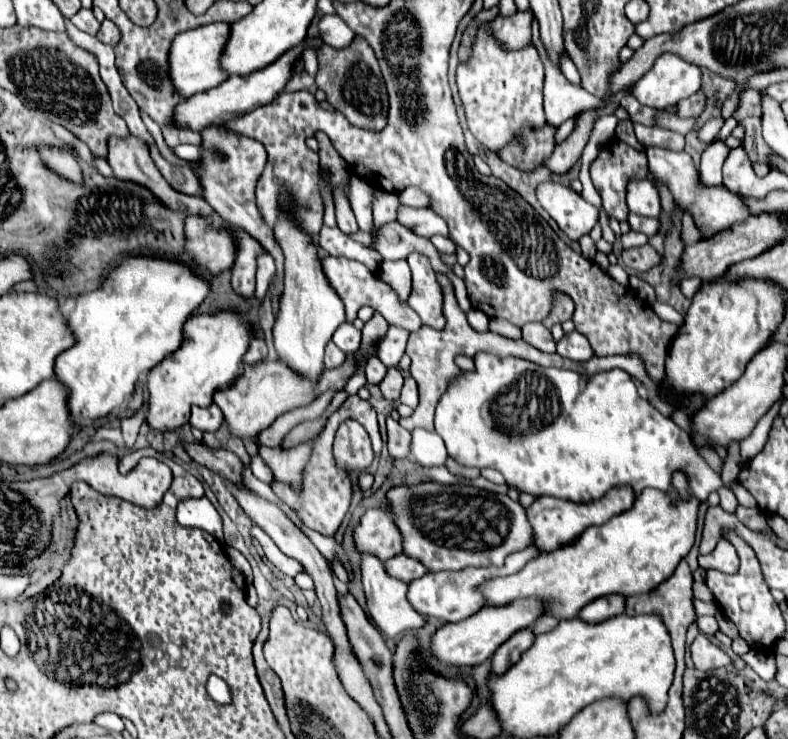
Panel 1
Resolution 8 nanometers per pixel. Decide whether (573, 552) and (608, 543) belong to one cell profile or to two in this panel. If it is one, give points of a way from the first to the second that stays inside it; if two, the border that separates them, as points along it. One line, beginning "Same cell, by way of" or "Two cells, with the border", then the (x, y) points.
Same cell, by way of (593, 560)

